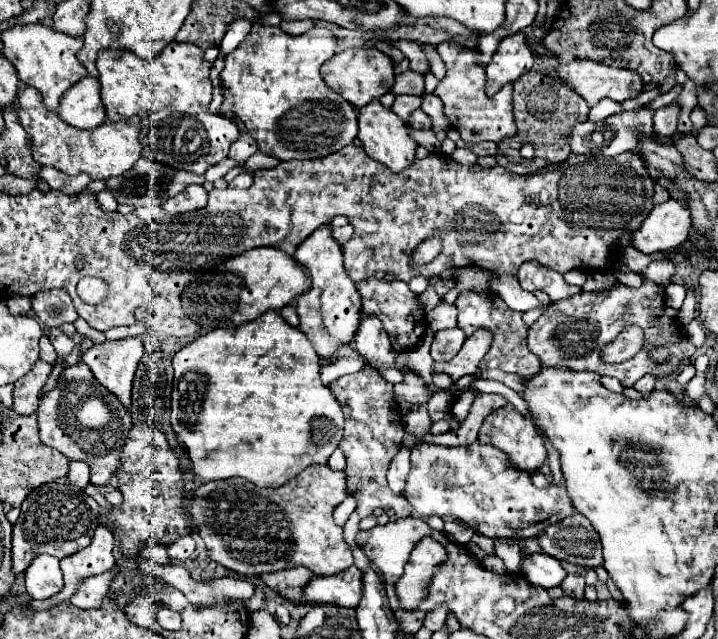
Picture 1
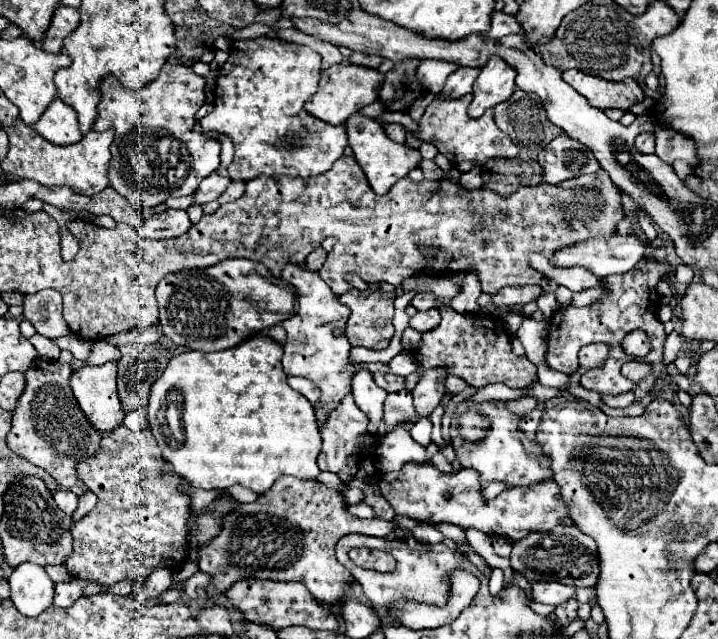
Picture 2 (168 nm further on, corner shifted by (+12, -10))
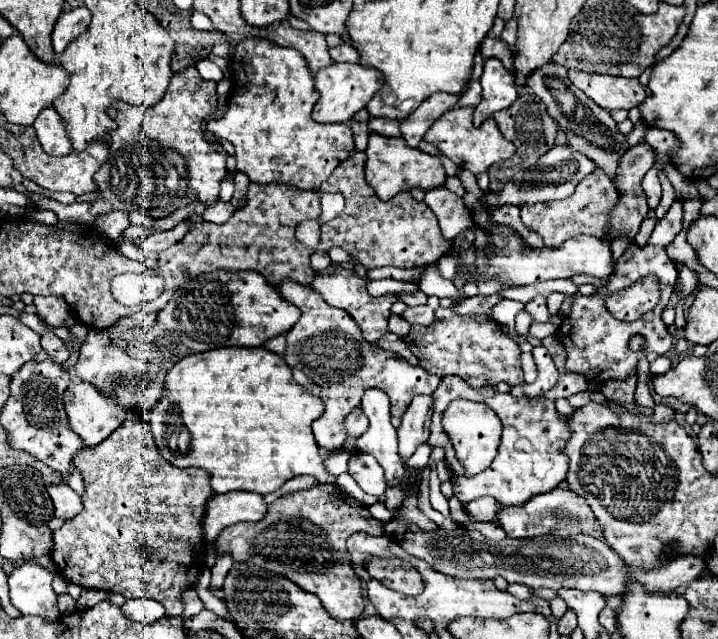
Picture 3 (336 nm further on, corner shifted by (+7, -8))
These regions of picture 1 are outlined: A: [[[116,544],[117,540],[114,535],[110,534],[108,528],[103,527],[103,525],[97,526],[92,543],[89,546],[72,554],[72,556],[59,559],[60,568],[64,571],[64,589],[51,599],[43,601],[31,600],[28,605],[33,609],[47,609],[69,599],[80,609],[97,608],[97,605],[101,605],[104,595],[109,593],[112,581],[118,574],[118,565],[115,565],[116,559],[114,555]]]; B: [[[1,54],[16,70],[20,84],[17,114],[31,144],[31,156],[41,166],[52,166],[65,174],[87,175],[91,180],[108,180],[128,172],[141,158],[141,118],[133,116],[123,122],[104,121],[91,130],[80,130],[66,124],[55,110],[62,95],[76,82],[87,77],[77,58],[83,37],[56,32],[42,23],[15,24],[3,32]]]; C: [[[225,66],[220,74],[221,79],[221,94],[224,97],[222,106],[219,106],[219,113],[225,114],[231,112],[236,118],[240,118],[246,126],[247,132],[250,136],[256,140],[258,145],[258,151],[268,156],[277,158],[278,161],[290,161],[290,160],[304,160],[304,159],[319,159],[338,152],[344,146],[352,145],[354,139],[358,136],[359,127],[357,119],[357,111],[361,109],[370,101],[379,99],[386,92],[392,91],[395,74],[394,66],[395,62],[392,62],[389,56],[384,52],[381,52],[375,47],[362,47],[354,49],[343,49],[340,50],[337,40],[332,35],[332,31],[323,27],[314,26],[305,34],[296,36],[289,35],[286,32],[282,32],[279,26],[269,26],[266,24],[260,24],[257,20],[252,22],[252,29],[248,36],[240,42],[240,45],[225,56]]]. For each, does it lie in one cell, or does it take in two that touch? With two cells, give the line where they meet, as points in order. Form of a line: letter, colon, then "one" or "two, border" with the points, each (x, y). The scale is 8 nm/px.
A: two, border (114, 565), (94, 575), (83, 577), (78, 582), (69, 599)
B: two, border (22, 85), (31, 85), (41, 96), (43, 104), (54, 111)
C: two, border (340, 50), (320, 67), (321, 79), (330, 90), (335, 91), (357, 110)

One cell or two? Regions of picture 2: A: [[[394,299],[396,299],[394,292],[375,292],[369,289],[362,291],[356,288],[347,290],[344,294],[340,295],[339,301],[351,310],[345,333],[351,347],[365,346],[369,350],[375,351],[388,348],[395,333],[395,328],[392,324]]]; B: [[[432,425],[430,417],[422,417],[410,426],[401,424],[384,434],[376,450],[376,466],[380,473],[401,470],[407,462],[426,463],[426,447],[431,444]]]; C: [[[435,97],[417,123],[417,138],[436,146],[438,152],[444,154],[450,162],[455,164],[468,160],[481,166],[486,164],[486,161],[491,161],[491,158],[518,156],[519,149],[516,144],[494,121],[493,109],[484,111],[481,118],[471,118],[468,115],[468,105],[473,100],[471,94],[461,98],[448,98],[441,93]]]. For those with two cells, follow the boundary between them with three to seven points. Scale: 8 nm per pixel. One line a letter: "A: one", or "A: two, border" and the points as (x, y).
A: one
B: two, border (408, 426), (411, 437), (425, 447)
C: one

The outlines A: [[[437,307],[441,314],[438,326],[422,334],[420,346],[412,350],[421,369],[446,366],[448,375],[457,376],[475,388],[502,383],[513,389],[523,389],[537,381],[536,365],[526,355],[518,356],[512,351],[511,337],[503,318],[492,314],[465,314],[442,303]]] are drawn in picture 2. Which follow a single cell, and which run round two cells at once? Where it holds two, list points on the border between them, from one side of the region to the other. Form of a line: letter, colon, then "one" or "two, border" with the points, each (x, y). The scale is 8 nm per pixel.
A: one

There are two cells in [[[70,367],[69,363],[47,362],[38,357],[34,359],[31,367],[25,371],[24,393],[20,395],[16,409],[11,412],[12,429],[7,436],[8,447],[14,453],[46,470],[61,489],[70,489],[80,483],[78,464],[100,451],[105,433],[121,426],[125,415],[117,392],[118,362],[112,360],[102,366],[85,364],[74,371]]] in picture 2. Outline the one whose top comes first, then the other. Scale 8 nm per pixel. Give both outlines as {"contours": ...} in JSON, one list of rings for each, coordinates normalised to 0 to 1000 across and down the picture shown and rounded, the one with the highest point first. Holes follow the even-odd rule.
{"contours":[[[[53,559],[47,562],[35,581],[33,615],[28,618],[22,640],[15,645],[17,671],[10,682],[11,700],[19,709],[64,736],[85,765],[97,765],[111,756],[109,726],[139,706],[146,681],[123,659],[107,634],[96,604],[97,574],[96,568],[65,567]]],[[[156,563],[156,567],[148,567],[142,573],[118,570],[111,579],[100,581],[100,587],[96,590],[96,604],[100,606],[107,634],[111,635],[123,659],[143,678],[155,676],[163,667],[169,667],[170,657],[173,657],[174,646],[163,613],[163,585],[164,567]]]]}

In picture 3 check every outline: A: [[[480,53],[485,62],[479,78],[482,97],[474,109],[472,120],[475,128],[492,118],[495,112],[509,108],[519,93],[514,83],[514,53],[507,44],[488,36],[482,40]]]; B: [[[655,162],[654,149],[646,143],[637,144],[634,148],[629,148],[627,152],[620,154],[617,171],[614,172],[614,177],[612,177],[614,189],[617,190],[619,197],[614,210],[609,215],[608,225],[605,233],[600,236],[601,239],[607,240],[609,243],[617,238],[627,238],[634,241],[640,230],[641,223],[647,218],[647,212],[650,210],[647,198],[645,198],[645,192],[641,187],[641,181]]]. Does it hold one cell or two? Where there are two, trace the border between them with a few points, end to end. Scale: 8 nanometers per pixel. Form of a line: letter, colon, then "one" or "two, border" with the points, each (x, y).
A: two, border (485, 59), (496, 57), (513, 71)
B: one

